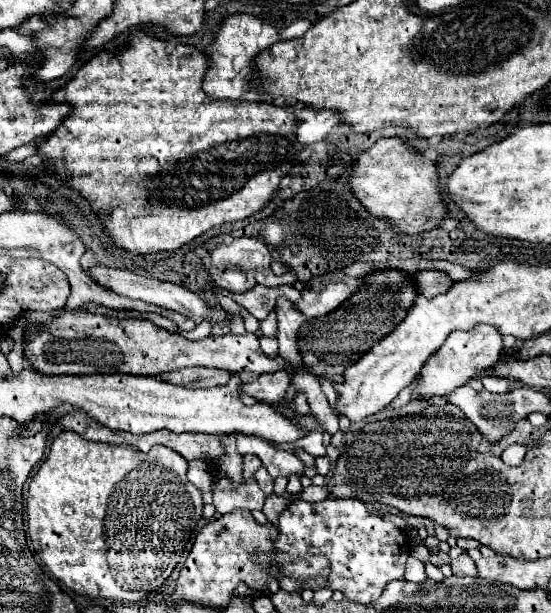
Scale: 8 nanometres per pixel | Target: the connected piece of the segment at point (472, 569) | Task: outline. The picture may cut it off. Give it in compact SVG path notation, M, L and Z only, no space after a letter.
M462 553L458 559L452 559L452 571L456 577L464 577L464 575L470 575L470 577L478 577L478 569L474 565L474 561L468 557L468 553Z

